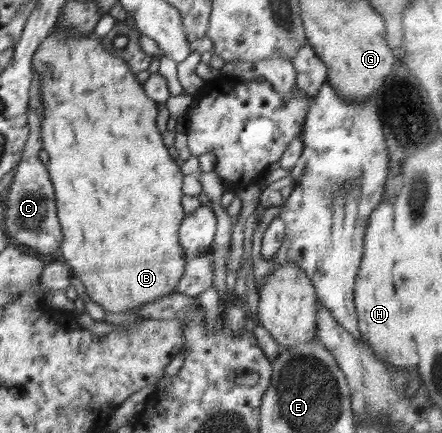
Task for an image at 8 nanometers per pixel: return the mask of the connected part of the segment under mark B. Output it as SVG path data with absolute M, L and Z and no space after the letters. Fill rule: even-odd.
M63 28L49 30L47 37L41 41L32 57L32 71L39 77L39 93L43 101L43 118L39 127L43 151L49 154L47 169L51 183L53 183L56 195L56 214L63 232L60 252L65 263L71 266L75 278L80 279L90 297L91 308L100 313L133 313L133 308L141 304L153 301L161 296L175 293L175 286L185 272L186 258L179 243L178 233L181 220L185 218L181 198L183 197L183 173L169 154L169 148L165 146L162 135L158 130L156 121L161 115L157 108L157 102L145 93L143 85L131 72L129 64L121 57L113 56L110 50L103 46L101 38L95 34L75 36L71 32L65 32Z

